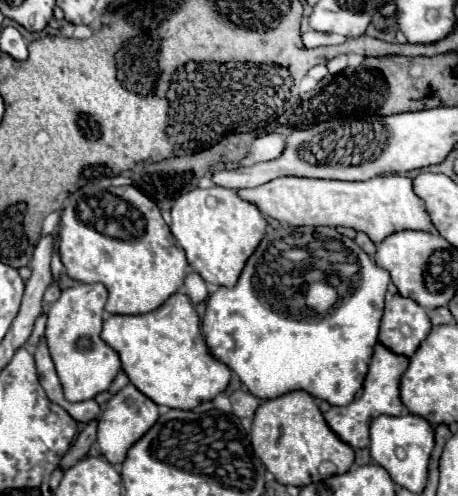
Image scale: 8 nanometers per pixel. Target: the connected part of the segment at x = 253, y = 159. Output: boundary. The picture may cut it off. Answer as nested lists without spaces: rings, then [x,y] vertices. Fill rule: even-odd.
[[[280,134],[258,136],[250,146],[248,156],[242,162],[238,162],[238,166],[252,166],[262,160],[274,160],[276,156],[280,156],[282,150],[284,150],[284,140]]]

